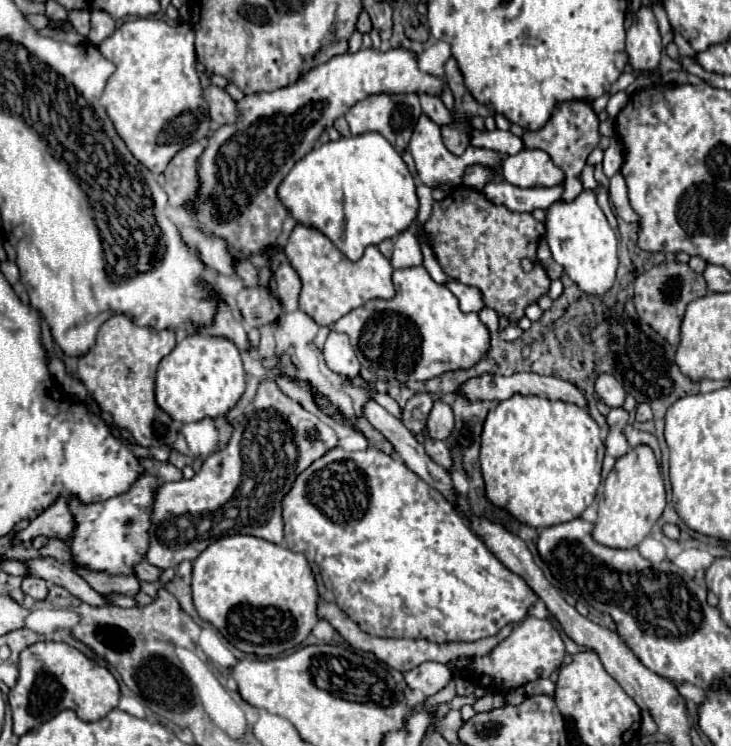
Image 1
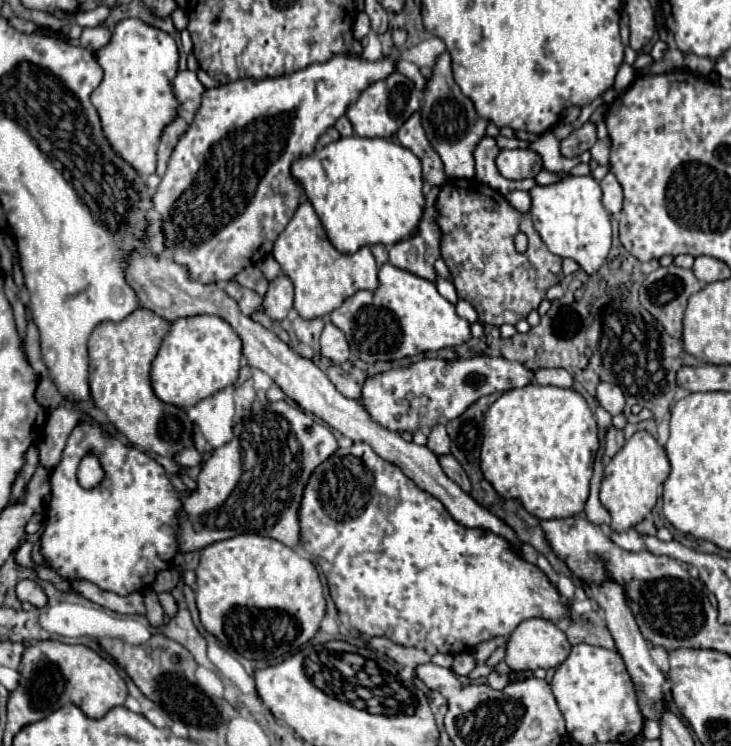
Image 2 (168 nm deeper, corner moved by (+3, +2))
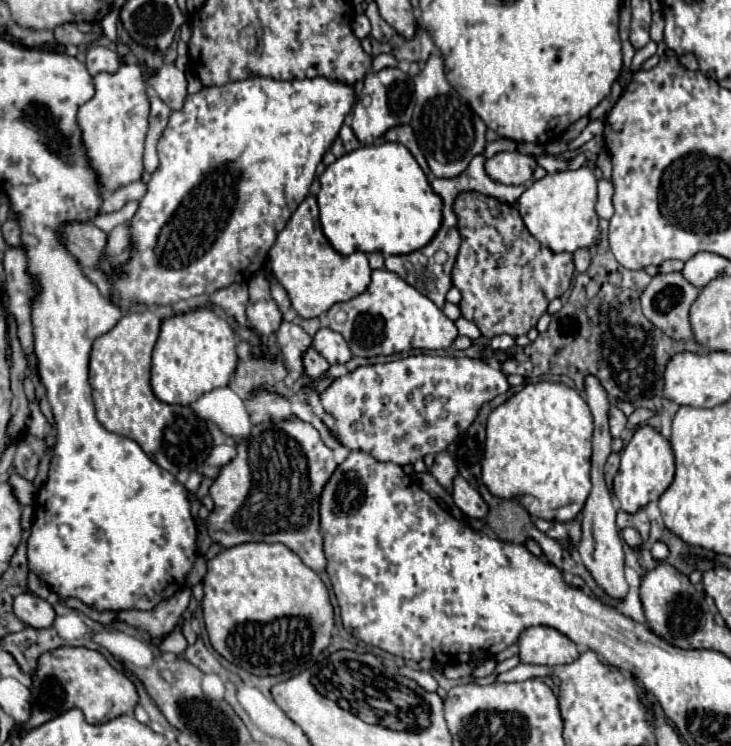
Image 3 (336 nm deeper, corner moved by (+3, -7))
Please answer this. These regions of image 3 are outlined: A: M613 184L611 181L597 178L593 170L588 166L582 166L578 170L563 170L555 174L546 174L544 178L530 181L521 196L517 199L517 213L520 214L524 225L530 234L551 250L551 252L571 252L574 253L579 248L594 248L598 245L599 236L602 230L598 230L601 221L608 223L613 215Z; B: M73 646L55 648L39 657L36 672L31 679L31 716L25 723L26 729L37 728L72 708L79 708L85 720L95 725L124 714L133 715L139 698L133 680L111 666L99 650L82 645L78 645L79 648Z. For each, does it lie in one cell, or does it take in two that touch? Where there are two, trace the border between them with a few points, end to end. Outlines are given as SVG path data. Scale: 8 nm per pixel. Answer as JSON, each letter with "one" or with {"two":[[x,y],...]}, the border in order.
{"A":{"two":[[597,181],[594,210],[601,220]]},"B":"one"}

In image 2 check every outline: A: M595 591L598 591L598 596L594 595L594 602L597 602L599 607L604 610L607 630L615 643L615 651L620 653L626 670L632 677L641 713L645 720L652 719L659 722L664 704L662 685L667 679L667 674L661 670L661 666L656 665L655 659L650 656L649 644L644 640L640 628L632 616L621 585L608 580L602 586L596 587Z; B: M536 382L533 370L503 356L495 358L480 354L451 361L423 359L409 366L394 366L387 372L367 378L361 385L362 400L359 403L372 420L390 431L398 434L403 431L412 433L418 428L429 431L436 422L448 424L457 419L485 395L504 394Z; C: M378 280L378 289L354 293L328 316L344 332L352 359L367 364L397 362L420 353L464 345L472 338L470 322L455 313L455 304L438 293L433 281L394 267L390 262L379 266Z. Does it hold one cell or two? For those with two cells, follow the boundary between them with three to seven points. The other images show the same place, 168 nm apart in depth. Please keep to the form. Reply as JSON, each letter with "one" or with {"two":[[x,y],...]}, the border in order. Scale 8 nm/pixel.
{"A":"one","B":"one","C":"one"}

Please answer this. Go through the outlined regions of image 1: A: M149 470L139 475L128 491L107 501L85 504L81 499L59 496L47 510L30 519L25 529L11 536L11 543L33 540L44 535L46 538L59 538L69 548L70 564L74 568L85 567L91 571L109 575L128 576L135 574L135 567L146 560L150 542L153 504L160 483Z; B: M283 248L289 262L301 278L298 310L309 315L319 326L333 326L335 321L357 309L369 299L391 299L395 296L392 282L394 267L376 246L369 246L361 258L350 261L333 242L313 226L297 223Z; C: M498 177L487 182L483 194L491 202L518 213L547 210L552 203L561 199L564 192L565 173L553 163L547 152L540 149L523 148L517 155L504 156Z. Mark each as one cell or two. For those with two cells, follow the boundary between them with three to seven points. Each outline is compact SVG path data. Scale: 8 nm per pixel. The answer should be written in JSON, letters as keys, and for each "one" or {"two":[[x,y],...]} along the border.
{"A":{"two":[[67,498],[66,504],[74,521],[74,526],[64,541]]},"B":"one","C":{"two":[[499,178],[502,177],[508,182],[522,187],[552,186],[560,182],[563,183]]}}

